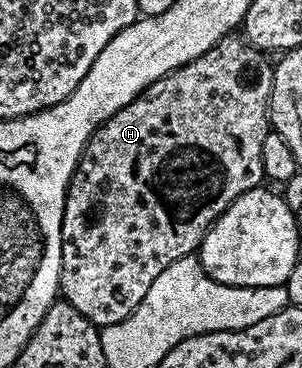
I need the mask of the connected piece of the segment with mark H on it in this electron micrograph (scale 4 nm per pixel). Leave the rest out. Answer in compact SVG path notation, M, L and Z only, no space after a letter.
M230 36L222 40L215 48L203 52L195 60L183 64L177 70L172 70L167 76L155 80L138 96L131 100L115 116L111 116L97 129L85 144L81 159L77 161L77 171L71 176L69 187L65 193L63 208L63 224L61 225L61 284L59 294L64 301L71 304L91 320L93 325L104 328L111 324L119 324L119 320L127 320L135 308L147 296L147 288L155 284L155 276L167 268L167 264L175 264L183 256L194 253L200 247L203 236L213 227L214 220L239 196L249 190L258 189L265 178L263 168L263 140L271 133L269 125L269 97L273 83L272 61L268 62L266 55L255 47L248 45L241 36Z

